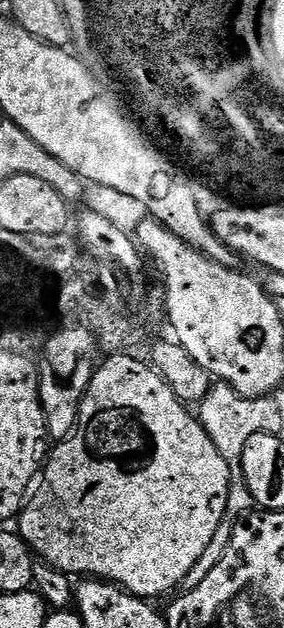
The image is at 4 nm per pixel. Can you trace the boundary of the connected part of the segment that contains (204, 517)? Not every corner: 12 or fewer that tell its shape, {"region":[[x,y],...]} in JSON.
{"region":[[128,352],[18,515],[41,562],[171,595],[231,470]]}

